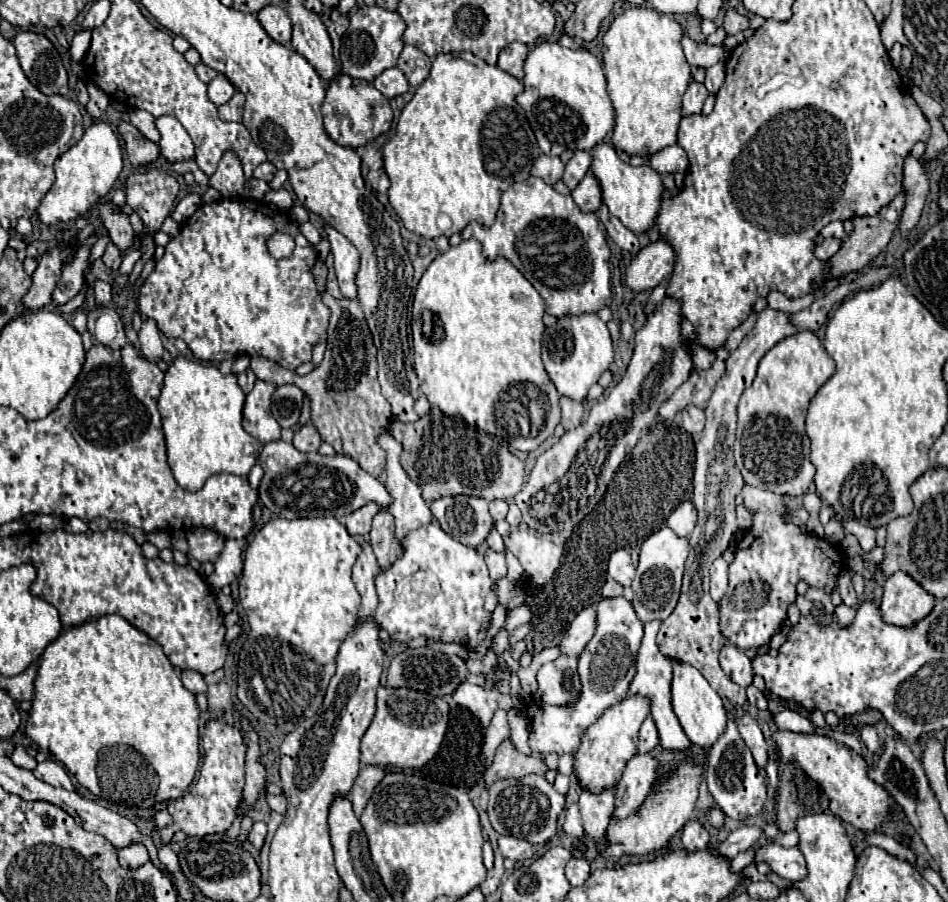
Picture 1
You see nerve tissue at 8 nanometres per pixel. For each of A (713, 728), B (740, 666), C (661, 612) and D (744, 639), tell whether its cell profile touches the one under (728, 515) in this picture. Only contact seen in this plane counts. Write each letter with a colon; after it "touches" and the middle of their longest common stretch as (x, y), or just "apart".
A: touches (702, 676)
B: touches (724, 671)
C: touches (681, 581)
D: touches (719, 622)

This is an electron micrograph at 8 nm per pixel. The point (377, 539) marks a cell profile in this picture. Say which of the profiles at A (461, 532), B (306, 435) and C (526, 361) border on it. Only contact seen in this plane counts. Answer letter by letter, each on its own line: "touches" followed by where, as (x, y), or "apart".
A: apart
B: apart
C: apart

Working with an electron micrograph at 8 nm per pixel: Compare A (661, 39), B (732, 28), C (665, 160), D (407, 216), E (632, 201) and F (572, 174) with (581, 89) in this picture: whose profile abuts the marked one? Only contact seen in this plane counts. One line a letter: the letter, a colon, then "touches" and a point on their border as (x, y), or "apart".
A: touches (608, 92)
B: apart
C: apart
D: touches (527, 117)
E: touches (597, 144)
F: touches (582, 150)

